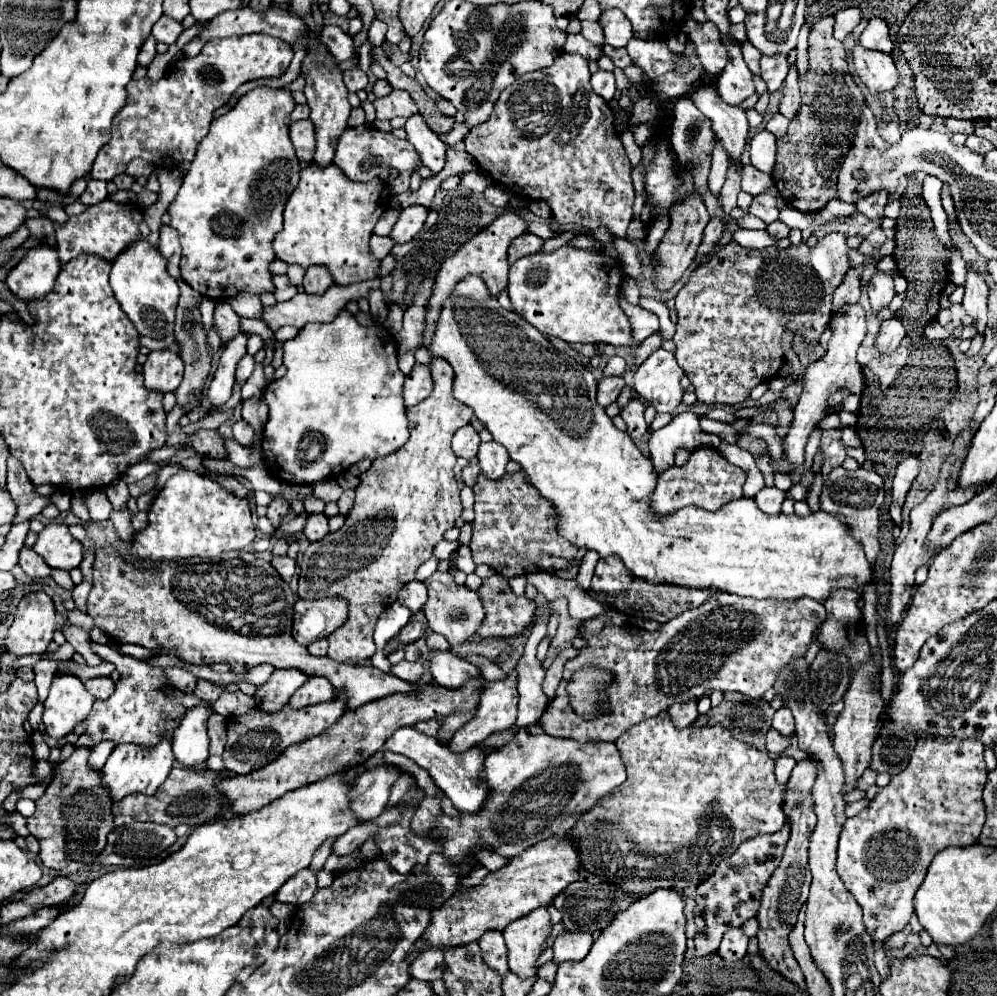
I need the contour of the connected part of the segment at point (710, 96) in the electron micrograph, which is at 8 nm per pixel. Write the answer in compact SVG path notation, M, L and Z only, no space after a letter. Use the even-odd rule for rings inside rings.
M700 82L692 88L690 100L696 104L700 112L704 112L712 120L714 134L718 136L718 142L724 146L730 164L740 164L748 138L746 114L736 106L724 104L724 100L706 82ZM738 114L742 114L742 118L738 118Z

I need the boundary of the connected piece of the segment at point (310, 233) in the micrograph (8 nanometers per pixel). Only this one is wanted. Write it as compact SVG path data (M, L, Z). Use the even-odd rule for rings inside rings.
M308 164L300 170L300 184L286 204L284 230L274 240L276 258L302 268L326 266L336 284L376 278L380 262L372 258L368 244L378 218L384 208L388 208L390 196L390 188L386 184L384 206L384 182L380 196L380 178L374 178L372 182L352 182L334 164L326 168Z

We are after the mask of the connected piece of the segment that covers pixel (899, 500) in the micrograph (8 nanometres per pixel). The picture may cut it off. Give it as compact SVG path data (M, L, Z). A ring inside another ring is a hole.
M908 456L904 462L900 462L896 476L894 476L894 484L892 484L892 504L890 504L890 518L894 520L894 524L902 524L902 504L906 498L906 492L910 490L912 480L918 476L920 472L920 460L918 456Z

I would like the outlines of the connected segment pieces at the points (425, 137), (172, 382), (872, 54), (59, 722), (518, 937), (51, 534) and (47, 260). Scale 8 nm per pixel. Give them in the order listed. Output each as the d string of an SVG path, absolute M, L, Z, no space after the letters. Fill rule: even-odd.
M420 114L410 116L404 128L408 132L408 140L418 150L422 164L430 168L432 174L438 174L446 164L446 144L426 126Z
M170 350L150 352L142 366L144 386L152 392L162 392L162 394L174 392L182 382L182 372L184 372L184 362L176 352Z
M856 42L852 58L856 74L872 94L884 94L898 84L898 70L890 54L866 50L862 44Z
M56 676L44 700L42 722L46 734L54 740L68 736L88 716L92 704L94 698L84 690L82 680L74 676Z
M546 906L532 910L532 914L504 928L502 934L508 946L508 964L516 976L520 978L536 976L534 964L550 932L552 932L552 922Z
M50 522L38 534L34 550L44 558L50 568L58 570L74 570L80 566L84 550L82 544L68 532L66 524Z
M36 246L28 250L22 262L10 270L6 278L6 286L12 296L30 302L36 298L44 298L60 272L60 262L56 258L56 248Z

